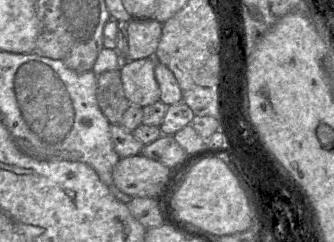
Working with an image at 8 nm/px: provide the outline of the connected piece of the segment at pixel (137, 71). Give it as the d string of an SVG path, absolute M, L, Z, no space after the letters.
M154 57L123 60L119 71L125 95L131 104L145 107L160 99L160 89L154 72L155 65Z

